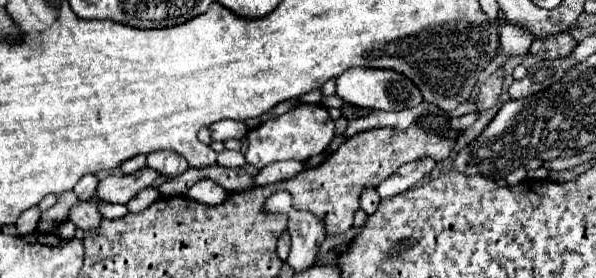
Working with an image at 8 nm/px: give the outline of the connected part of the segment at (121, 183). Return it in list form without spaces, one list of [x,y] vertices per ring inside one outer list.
[[[148,166],[140,168],[134,174],[120,174],[120,176],[108,176],[98,182],[98,200],[126,204],[132,196],[136,196],[140,190],[154,184],[154,180],[160,174]]]

